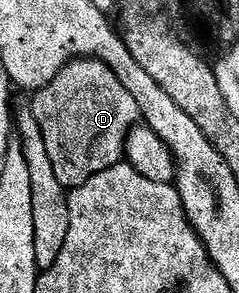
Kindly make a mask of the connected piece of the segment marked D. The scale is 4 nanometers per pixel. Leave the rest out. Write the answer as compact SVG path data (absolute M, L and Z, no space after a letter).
M75 58L31 98L30 107L42 130L47 155L59 183L68 192L86 184L90 176L125 161L128 133L141 121L138 100L122 88L122 80L99 58Z

